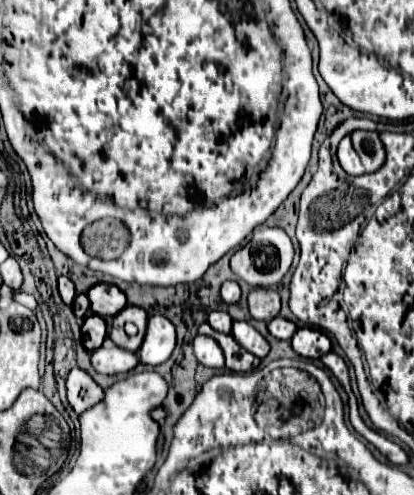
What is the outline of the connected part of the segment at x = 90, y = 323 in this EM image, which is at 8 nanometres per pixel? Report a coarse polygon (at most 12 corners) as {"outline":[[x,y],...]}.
{"outline":[[99,315],[81,325],[83,347],[95,351],[107,337],[107,323]]}

